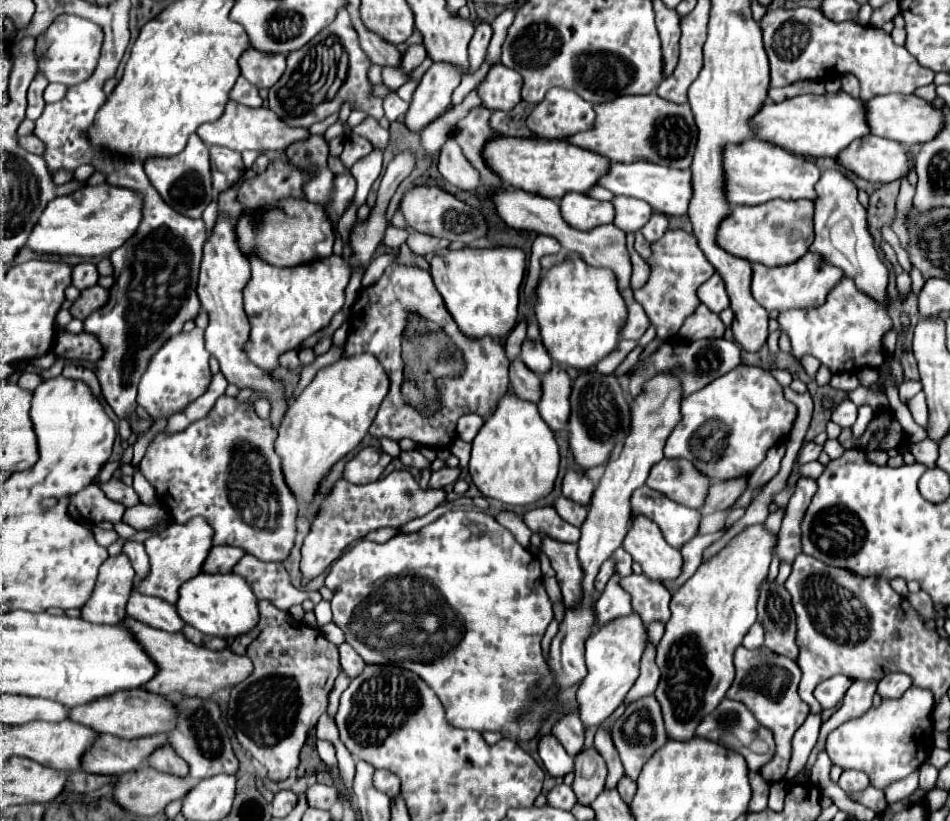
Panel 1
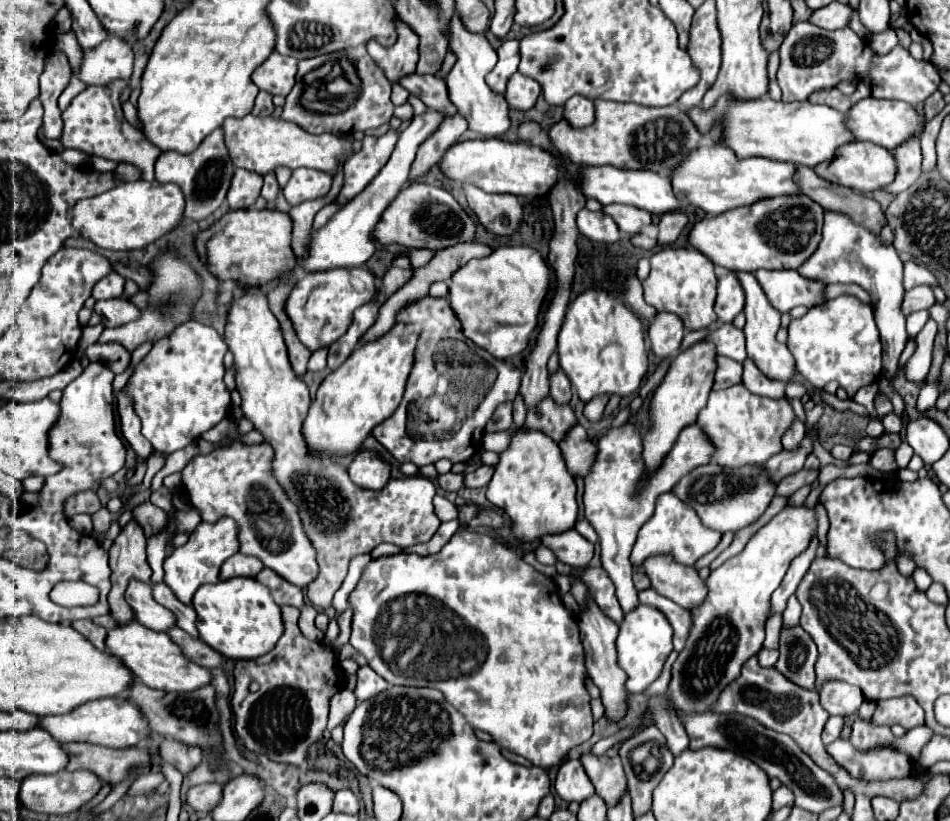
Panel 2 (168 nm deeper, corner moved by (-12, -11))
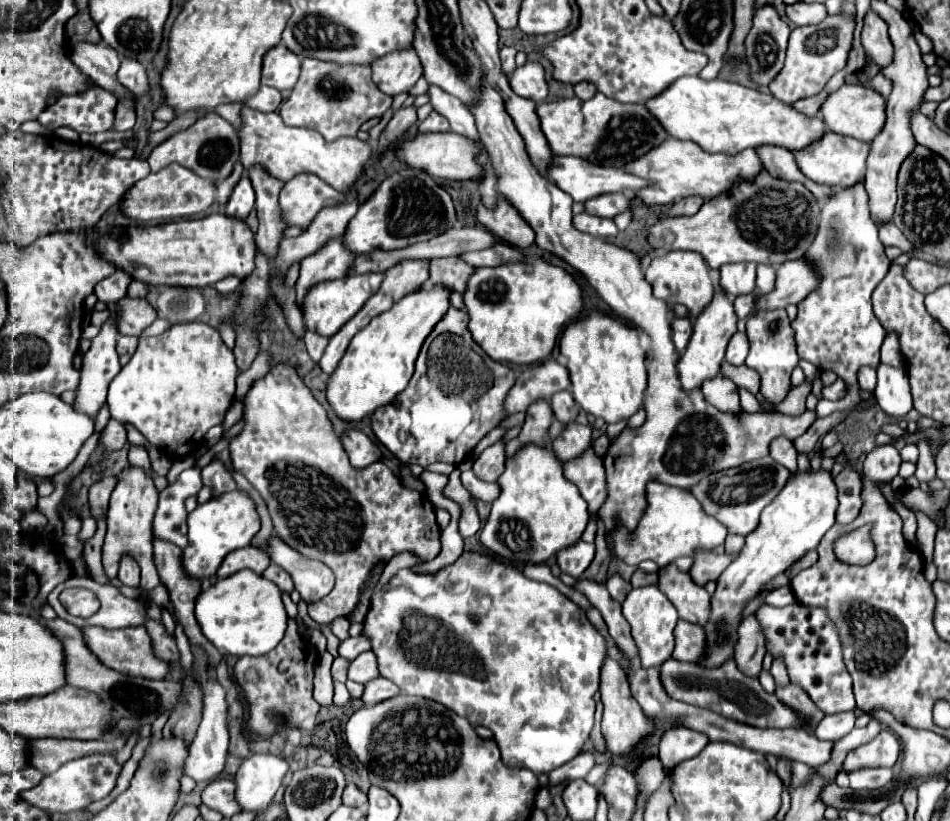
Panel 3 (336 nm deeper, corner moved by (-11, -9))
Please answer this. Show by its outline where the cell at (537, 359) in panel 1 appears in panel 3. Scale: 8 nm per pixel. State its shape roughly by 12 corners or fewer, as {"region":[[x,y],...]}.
{"region":[[569,390],[551,398],[553,416],[569,424],[577,418],[579,406]]}

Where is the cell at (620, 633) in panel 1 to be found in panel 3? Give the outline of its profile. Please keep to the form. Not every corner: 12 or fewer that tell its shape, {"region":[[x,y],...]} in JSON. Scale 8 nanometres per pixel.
{"region":[[657,586],[631,590],[623,616],[641,668],[667,662],[679,616]]}

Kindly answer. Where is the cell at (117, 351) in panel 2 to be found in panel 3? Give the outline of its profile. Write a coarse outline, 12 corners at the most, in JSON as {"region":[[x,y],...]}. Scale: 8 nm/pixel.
{"region":[[135,336],[117,338],[121,366],[131,360],[137,350]]}

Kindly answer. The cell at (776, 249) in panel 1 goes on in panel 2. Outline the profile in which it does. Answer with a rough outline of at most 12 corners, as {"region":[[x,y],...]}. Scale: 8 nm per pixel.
{"region":[[804,194],[698,220],[688,234],[732,272],[796,270],[822,240]]}

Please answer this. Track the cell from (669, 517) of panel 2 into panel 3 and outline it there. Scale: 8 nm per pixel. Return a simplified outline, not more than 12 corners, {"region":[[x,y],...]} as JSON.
{"region":[[649,482],[635,532],[615,554],[667,566],[725,542],[725,526],[689,490]]}

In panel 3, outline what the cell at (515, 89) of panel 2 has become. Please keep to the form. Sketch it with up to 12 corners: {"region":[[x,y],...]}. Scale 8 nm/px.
{"region":[[537,62],[509,76],[515,94],[533,102],[547,96],[545,70]]}

